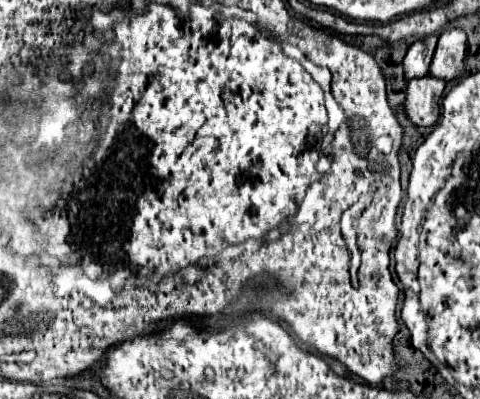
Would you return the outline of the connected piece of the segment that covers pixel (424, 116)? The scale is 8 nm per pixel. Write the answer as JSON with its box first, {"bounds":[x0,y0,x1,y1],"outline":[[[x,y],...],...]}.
{"bounds":[406,76,446,126],"outline":[[[422,76],[408,82],[406,90],[406,116],[416,126],[432,126],[440,116],[440,98],[446,82],[434,76]]]}

